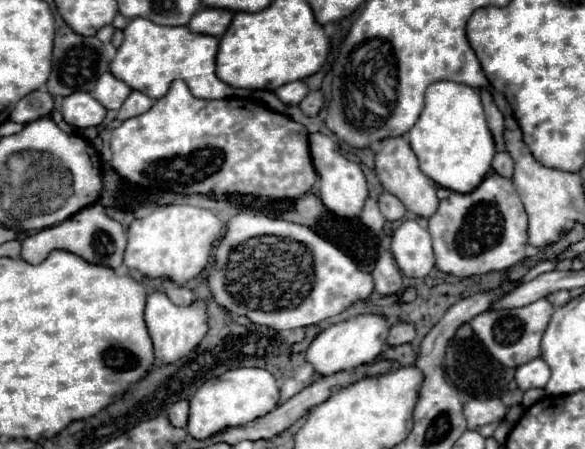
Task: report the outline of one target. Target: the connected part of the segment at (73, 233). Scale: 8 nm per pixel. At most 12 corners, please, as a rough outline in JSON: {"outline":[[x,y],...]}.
{"outline":[[101,203],[23,241],[41,263],[55,249],[119,269],[127,243]]}

